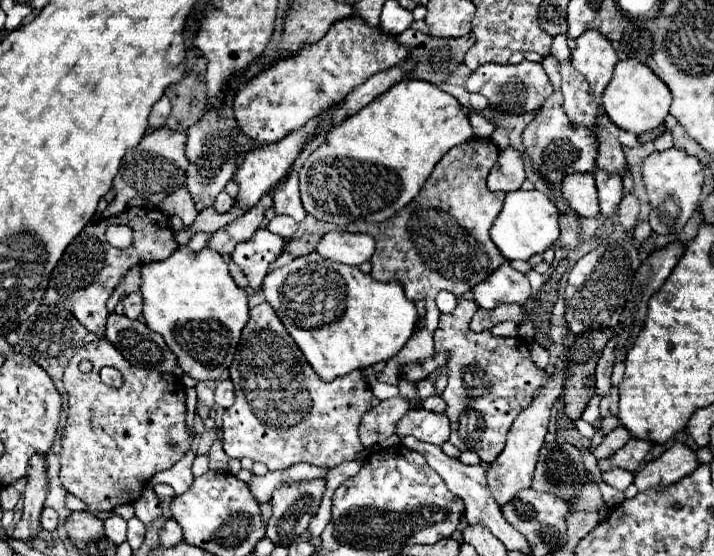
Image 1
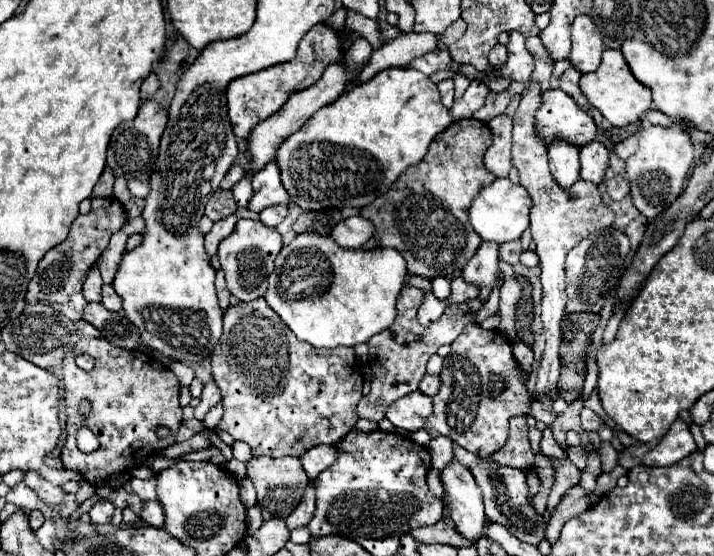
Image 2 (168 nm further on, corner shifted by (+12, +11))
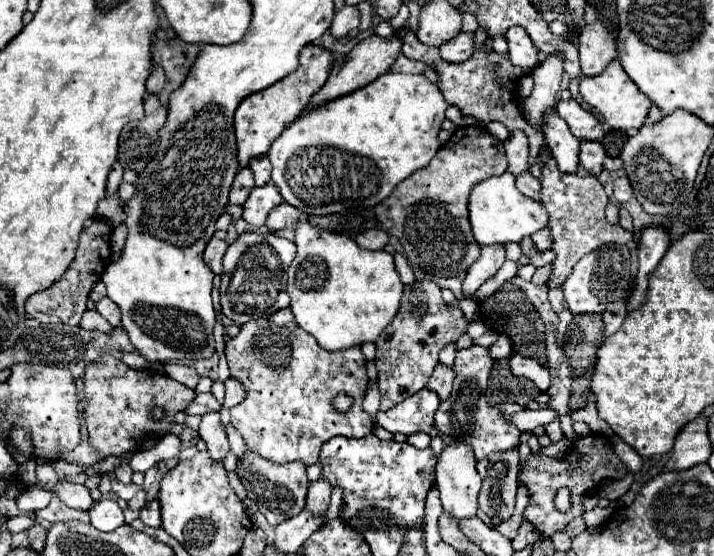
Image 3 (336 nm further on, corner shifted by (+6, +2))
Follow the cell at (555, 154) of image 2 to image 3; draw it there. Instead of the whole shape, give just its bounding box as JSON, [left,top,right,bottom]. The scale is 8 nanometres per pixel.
[544,109,580,173]

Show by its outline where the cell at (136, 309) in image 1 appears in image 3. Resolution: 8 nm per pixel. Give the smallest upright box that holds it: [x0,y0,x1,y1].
[96,297,120,327]

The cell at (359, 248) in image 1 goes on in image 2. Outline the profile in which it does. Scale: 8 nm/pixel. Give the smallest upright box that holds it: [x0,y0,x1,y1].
[330,216,372,250]

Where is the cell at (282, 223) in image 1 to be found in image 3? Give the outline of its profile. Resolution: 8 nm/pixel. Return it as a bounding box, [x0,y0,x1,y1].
[266,203,304,231]

